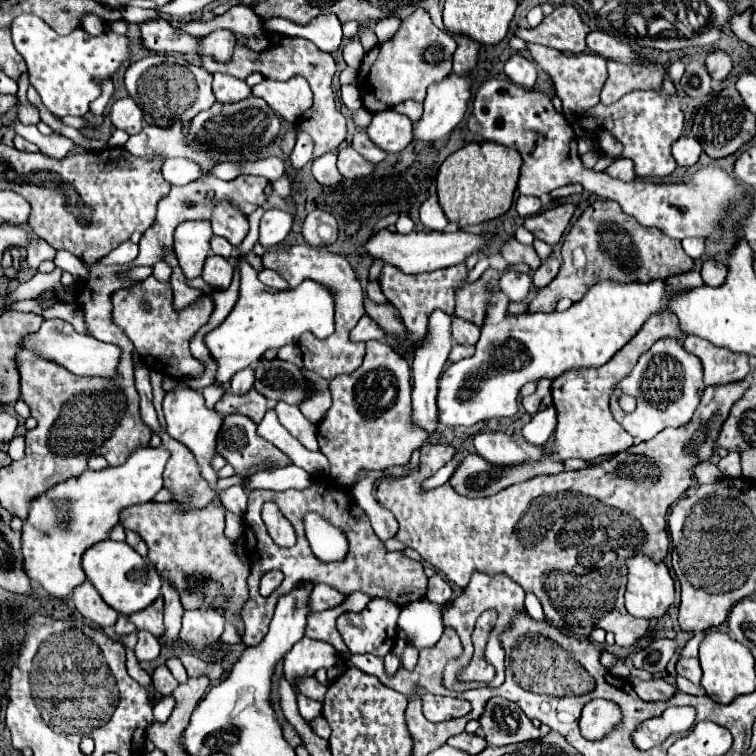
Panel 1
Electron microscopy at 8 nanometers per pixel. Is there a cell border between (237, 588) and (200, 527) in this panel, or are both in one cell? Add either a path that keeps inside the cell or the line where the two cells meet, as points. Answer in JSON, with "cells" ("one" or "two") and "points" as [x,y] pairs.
{"cells":"one","points":[[240,581]]}

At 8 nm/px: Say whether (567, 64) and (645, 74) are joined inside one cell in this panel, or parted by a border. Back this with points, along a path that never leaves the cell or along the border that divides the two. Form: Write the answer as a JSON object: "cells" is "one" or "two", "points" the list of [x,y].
{"cells":"two","points":[[600,102],[601,91],[603,90],[604,84],[607,82],[608,79],[608,62]]}

